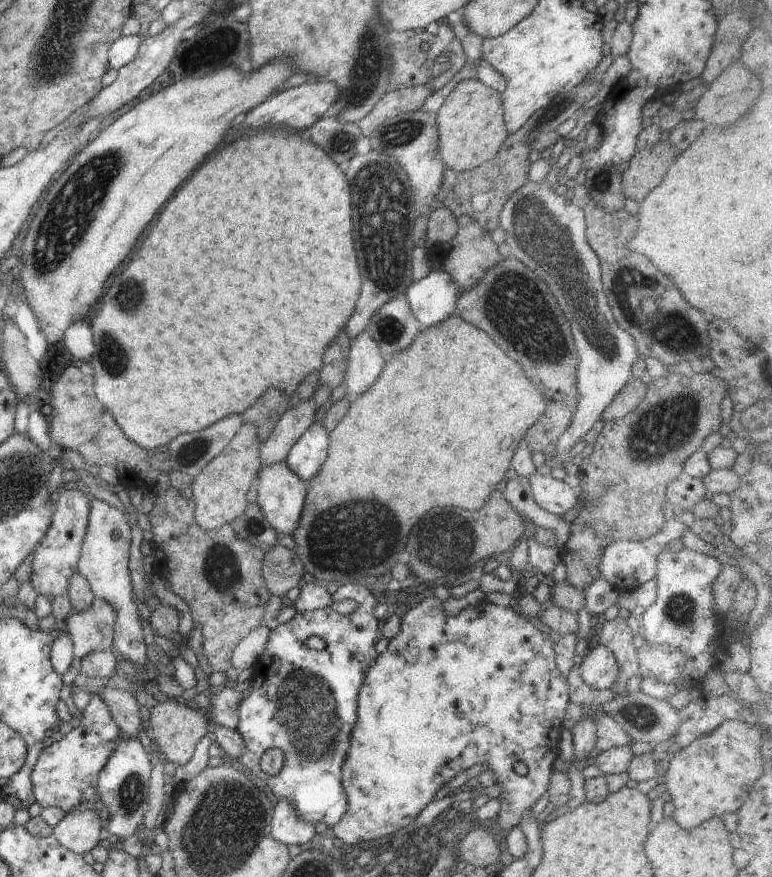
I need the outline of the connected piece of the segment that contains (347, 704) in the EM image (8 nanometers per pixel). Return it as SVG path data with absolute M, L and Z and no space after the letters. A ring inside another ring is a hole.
M350 584L350 586L338 588L338 590L331 595L331 599L333 603L340 602L341 600L354 600L354 602L356 602L356 608L349 615L341 615L333 610L331 606L324 607L322 610L318 609L303 613L297 612L290 621L283 625L279 625L276 629L269 632L265 653L260 655L258 660L253 664L251 687L246 693L244 700L240 703L239 723L236 729L247 746L243 756L238 759L253 772L254 776L256 776L256 782L260 782L260 786L264 786L264 790L268 790L268 794L276 794L276 798L291 802L302 820L311 822L314 826L316 822L325 822L327 826L333 827L337 822L340 822L340 818L343 817L347 809L347 796L344 787L341 785L342 765L349 749L350 734L357 721L357 700L359 690L363 685L369 666L372 666L372 663L376 660L378 655L376 653L376 630L378 630L377 612L380 603L365 586L360 586L360 584ZM308 636L320 636L326 643L325 648L319 651L310 649L304 643L304 640L306 640ZM270 748L280 748L280 750L284 752L284 765L276 776L268 776L268 774L264 774L262 769L260 769L260 758L262 758L262 754L264 754L266 750L270 750Z

